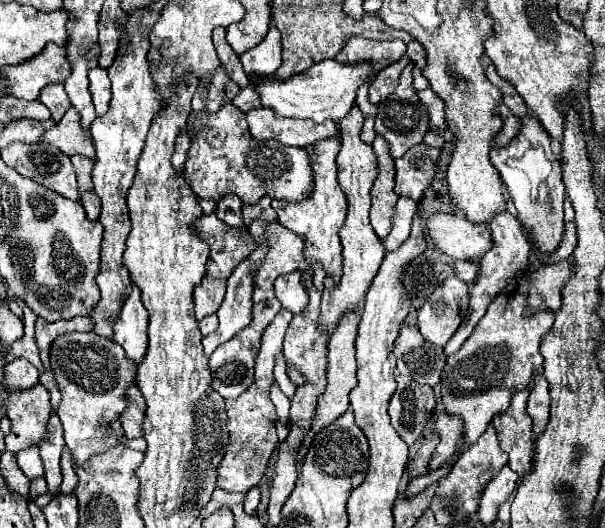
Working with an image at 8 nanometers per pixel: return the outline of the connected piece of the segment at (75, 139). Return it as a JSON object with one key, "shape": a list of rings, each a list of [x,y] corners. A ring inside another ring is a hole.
{"shape":[[[69,108],[65,112],[65,116],[43,134],[43,142],[57,146],[59,150],[63,150],[67,156],[73,154],[83,154],[87,158],[95,158],[95,148],[93,142],[89,142],[89,138],[85,138],[85,134],[81,134],[81,124],[79,124],[79,114]]]}

